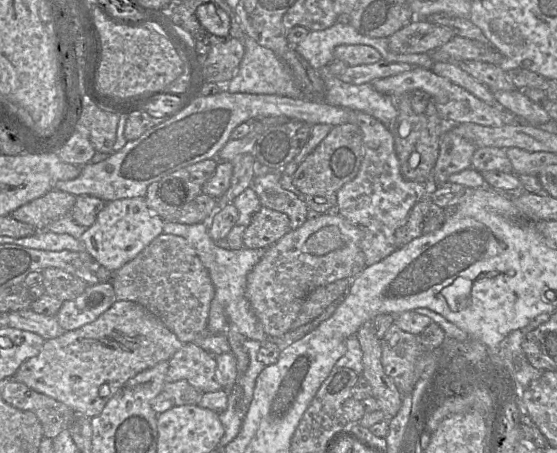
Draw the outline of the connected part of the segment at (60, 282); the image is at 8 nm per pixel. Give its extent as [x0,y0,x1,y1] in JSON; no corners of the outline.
[42,267,89,302]

